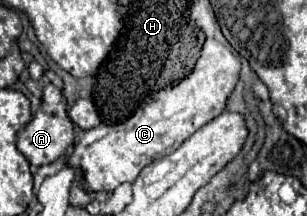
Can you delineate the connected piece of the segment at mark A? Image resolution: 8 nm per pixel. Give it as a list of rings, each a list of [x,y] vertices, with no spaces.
[[[47,84],[43,88],[43,98],[41,98],[39,110],[31,116],[31,120],[17,134],[17,148],[29,160],[29,164],[43,166],[43,164],[49,164],[49,162],[55,162],[57,158],[61,158],[65,154],[67,146],[73,144],[73,138],[75,138],[75,130],[73,130],[73,122],[69,120],[69,114],[67,114],[67,100],[59,88],[55,88],[53,84]]]

